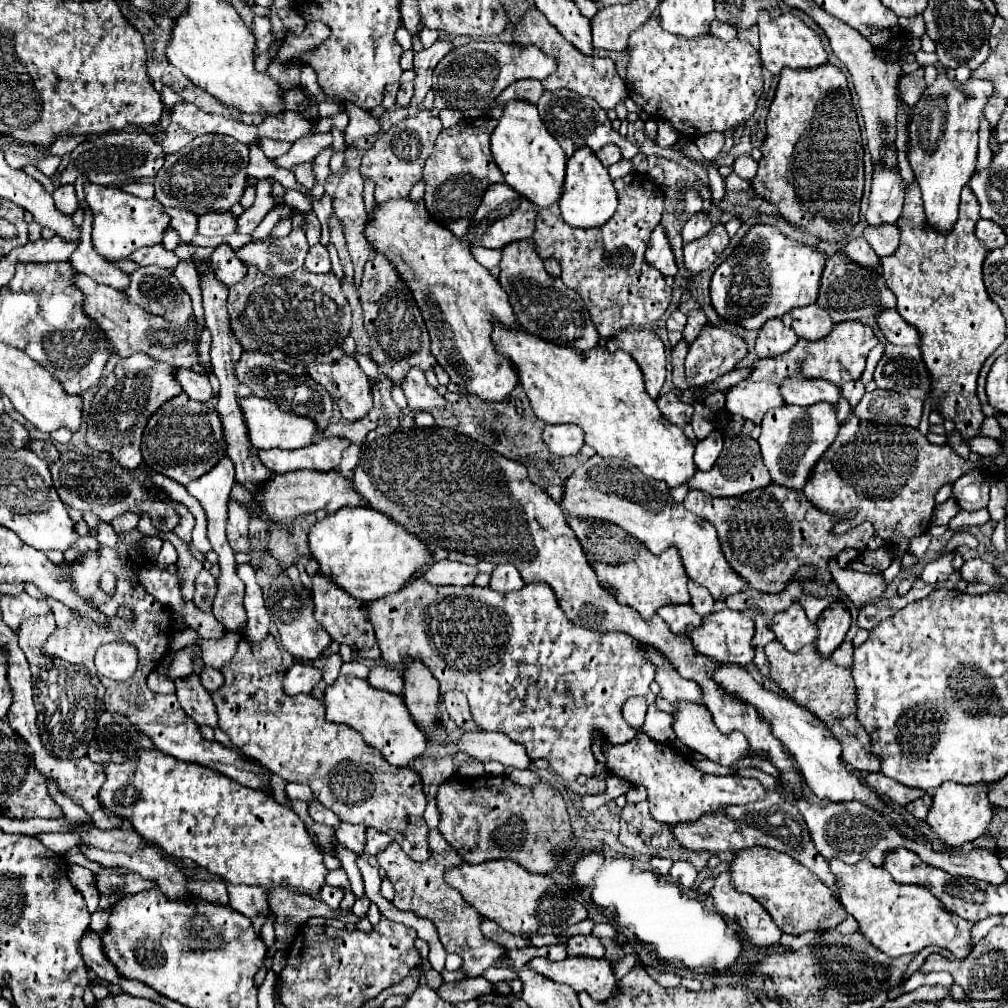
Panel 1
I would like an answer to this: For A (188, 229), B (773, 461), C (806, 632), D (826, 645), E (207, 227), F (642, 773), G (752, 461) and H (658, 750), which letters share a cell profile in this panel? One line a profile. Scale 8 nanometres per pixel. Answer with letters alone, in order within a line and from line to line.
A
B
C
D
E
F H
G

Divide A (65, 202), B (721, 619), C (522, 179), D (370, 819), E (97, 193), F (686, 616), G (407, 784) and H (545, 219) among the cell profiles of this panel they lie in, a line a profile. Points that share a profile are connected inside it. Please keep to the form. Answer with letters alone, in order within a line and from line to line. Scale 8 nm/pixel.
A
B
C
D G
E
F
H

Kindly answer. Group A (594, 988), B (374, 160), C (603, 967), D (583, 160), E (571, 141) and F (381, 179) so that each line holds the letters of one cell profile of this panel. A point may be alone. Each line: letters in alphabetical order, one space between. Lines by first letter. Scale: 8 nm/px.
A C
B F
D
E

